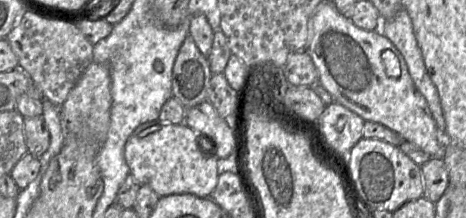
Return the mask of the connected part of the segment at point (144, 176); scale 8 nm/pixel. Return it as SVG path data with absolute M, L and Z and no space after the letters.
M160 119L140 125L130 135L125 144L125 161L130 169L130 174L136 182L148 185L159 197L178 194L193 194L199 198L210 198L218 181L218 158L205 156L200 151L199 136L195 130L185 123L172 124L161 122Z

